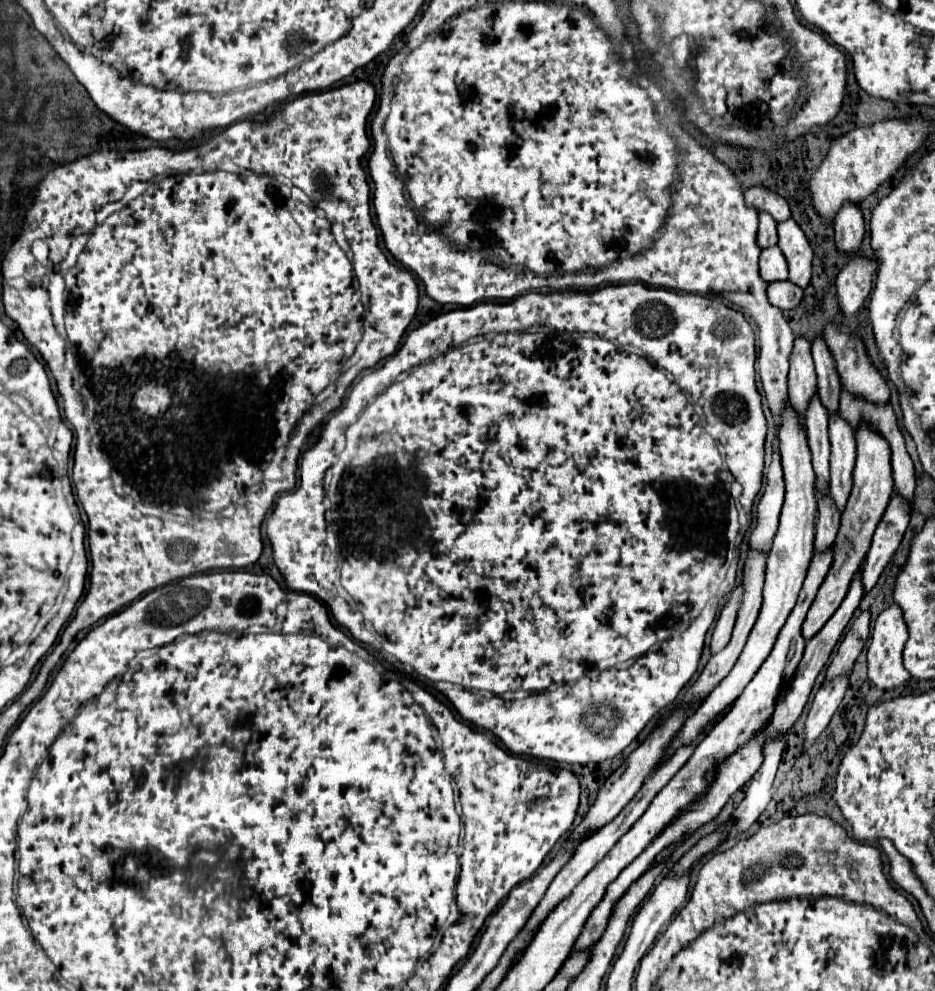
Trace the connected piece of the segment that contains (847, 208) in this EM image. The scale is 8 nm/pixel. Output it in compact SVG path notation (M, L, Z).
M845 202L835 214L833 228L835 228L835 244L839 244L839 250L847 254L857 252L865 238L865 220L859 204Z

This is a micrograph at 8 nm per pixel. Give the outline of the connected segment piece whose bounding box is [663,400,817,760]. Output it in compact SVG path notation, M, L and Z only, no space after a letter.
M785 400L783 412L781 412L781 428L777 434L779 434L777 440L779 440L781 466L783 466L783 474L785 474L785 504L781 510L779 530L773 538L771 554L767 560L763 606L761 606L759 618L757 618L757 622L747 638L747 644L745 644L737 664L729 672L729 676L705 698L705 702L699 706L699 710L695 710L695 714L691 714L691 718L685 720L683 730L679 730L679 734L675 734L675 740L671 742L671 746L667 746L663 760L667 760L671 754L675 754L675 750L679 750L683 746L691 746L691 742L695 742L695 738L699 738L715 722L715 718L723 716L723 712L727 712L729 706L735 704L735 698L739 698L739 694L745 690L745 686L751 682L751 678L755 676L759 666L765 662L765 658L773 650L775 638L797 602L797 594L801 590L807 566L811 562L811 554L815 552L815 546L813 546L815 522L817 522L815 472L811 466L811 450L807 446L807 430L805 430L803 422L799 420L799 414L795 412L795 408L791 406L789 400Z

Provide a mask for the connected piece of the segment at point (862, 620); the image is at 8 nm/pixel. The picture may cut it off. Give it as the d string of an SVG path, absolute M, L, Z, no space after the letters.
M869 610L861 612L855 618L855 622L849 628L849 632L845 634L845 638L839 644L837 656L831 660L831 664L827 668L827 678L835 678L835 676L839 676L843 672L851 672L853 662L857 660L859 652L867 644L867 638L869 638L869 620L871 620L871 612Z

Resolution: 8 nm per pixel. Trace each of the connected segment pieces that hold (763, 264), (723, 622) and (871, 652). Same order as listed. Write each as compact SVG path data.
M769 246L761 252L759 270L767 282L787 278L787 262L785 262L779 246Z
M739 586L731 592L731 600L725 604L715 630L713 630L713 638L711 638L711 654L717 654L719 650L723 650L731 638L733 632L733 624L735 624L735 614L739 608Z
M893 604L877 616L875 626L873 626L871 644L869 644L869 650L867 650L867 666L869 666L869 680L879 690L895 690L897 686L901 686L909 680L909 674L907 674L907 670L903 668L903 662L901 662L903 644L907 642L907 638L909 638L909 634L907 634L907 626L901 618L899 606Z

